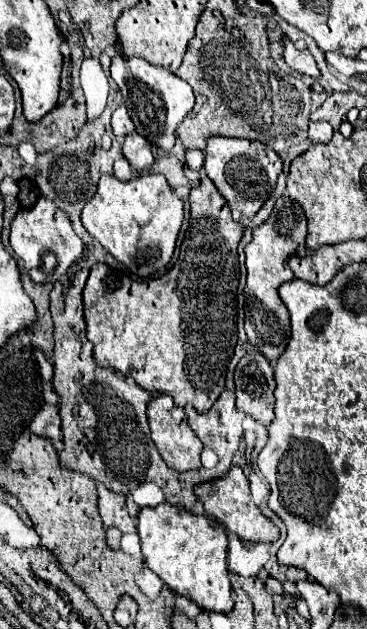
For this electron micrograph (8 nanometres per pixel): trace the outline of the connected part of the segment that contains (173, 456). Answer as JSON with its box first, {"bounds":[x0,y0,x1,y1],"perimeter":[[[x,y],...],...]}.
{"bounds":[148,395,202,471],"perimeter":[[[156,395],[148,403],[148,423],[152,431],[152,441],[158,447],[158,453],[168,463],[168,467],[176,471],[190,471],[200,469],[200,453],[202,453],[202,441],[196,437],[196,433],[190,429],[188,419],[184,415],[184,409],[176,407],[174,401],[168,395]]]}

